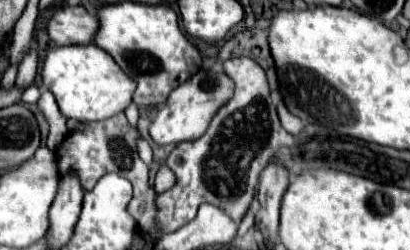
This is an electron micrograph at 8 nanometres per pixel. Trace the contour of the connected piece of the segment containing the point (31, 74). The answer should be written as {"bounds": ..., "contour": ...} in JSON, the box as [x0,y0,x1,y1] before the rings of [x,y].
{"bounds":[16,47,38,87],"contour":[[[34,47],[26,57],[24,61],[20,63],[20,69],[18,69],[18,77],[16,77],[16,83],[18,87],[28,87],[32,85],[34,77],[36,77],[36,71],[38,71],[38,49]]]}

